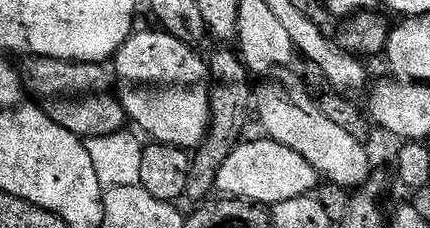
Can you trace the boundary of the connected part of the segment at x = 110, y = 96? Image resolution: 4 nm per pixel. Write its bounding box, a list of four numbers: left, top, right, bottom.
[21,57,129,140]

